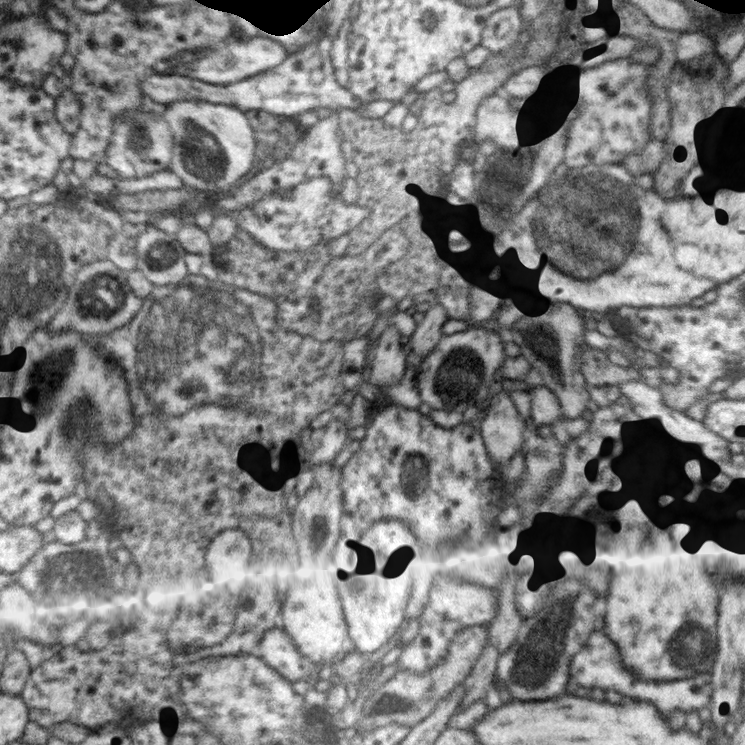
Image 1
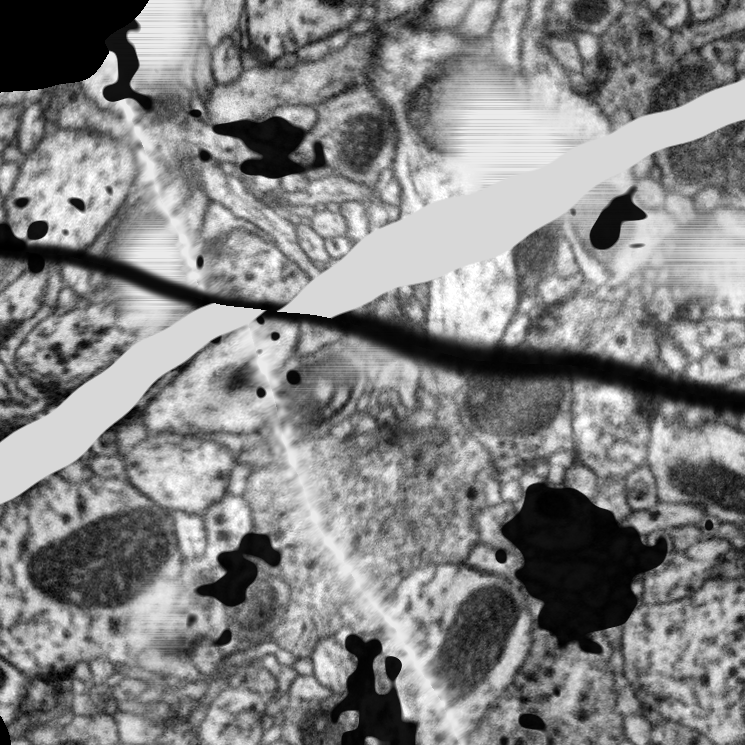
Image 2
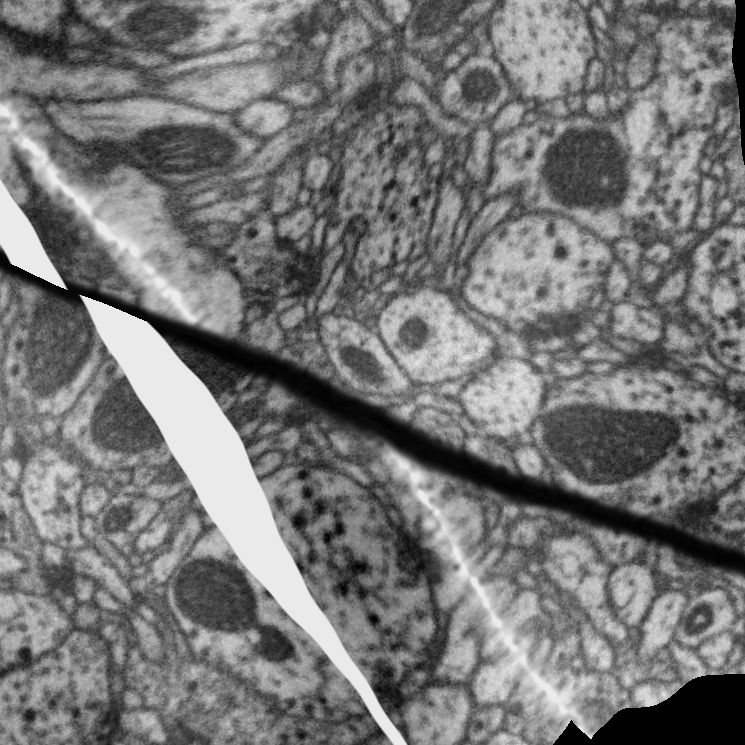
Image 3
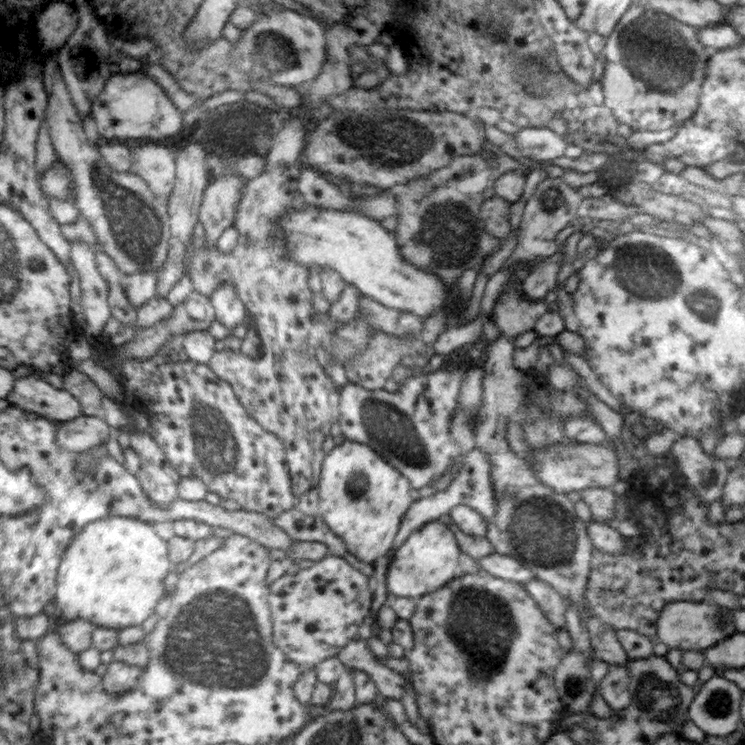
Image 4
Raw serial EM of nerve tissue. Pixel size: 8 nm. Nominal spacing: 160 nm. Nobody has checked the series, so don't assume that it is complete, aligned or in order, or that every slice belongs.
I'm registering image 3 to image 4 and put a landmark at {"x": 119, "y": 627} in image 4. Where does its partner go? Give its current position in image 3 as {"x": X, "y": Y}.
{"x": 579, "y": 67}

